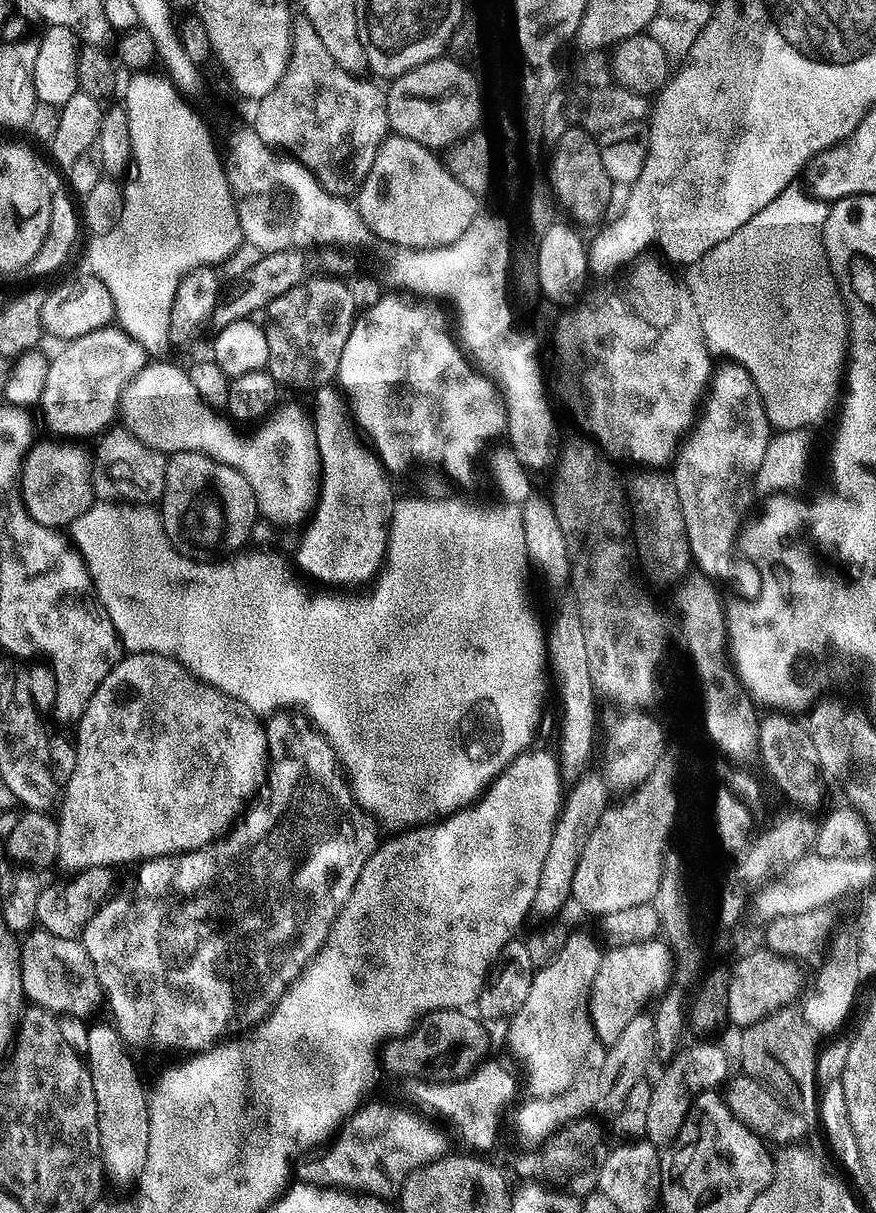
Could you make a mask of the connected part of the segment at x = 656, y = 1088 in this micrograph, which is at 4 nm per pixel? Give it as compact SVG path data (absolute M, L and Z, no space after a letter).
M696 1044L689 1052L683 1052L671 1057L665 1063L668 1065L661 1070L660 1077L651 1081L649 1102L645 1106L646 1124L643 1133L650 1144L671 1145L694 1097L705 1090L719 1089L729 1079L728 1056L718 1045Z

